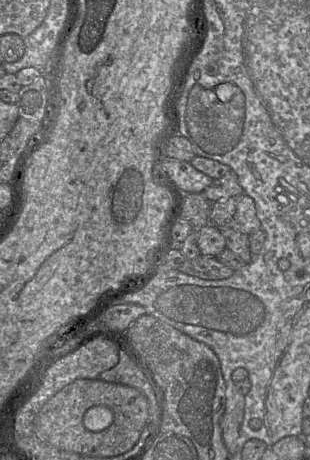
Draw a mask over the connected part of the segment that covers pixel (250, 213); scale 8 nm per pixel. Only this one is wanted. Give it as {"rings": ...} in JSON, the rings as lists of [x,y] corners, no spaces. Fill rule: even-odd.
{"rings":[[[246,194],[212,202],[209,222],[219,229],[230,228],[247,235],[261,230],[255,203]]]}

